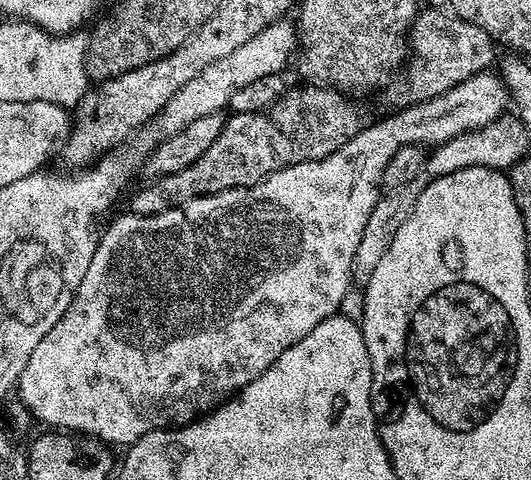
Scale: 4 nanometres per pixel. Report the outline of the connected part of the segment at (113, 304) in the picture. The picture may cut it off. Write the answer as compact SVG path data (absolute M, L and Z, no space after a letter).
M489 70L480 72L477 76L466 78L466 82L458 82L458 86L454 86L450 90L446 90L442 94L438 94L434 98L424 100L420 104L410 104L401 107L400 112L392 112L389 116L384 116L381 120L376 120L372 125L361 127L360 131L352 135L341 148L334 150L334 154L330 154L321 160L307 160L301 164L292 164L289 168L279 168L278 171L272 172L265 180L259 184L252 184L249 188L228 188L224 192L213 192L211 196L199 196L185 204L179 204L177 208L169 208L167 212L160 212L156 216L137 216L135 214L127 214L128 216L120 216L108 229L103 229L102 235L99 237L96 249L94 250L94 258L90 258L90 266L86 270L86 278L82 278L82 282L78 286L78 290L74 294L74 298L70 302L70 306L66 310L66 314L62 314L62 318L50 330L50 334L46 334L46 338L42 338L42 342L38 342L38 346L34 346L34 354L30 354L30 362L26 362L26 370L22 370L18 381L18 393L25 400L27 411L30 413L31 419L41 420L42 423L48 424L52 430L71 430L76 434L87 434L92 438L99 438L101 441L107 442L109 445L117 446L116 444L124 444L123 446L131 446L138 438L142 438L142 434L153 432L159 428L175 428L182 424L190 424L194 420L200 419L201 416L206 416L208 413L215 410L219 404L223 404L230 396L235 396L241 392L250 382L254 382L254 378L258 378L258 374L266 374L266 370L270 370L270 366L274 366L274 362L278 362L278 357L287 350L290 346L294 346L294 342L298 342L302 338L306 338L306 334L310 334L310 330L314 330L314 326L318 326L318 322L322 322L326 318L337 315L341 311L340 303L348 296L348 283L351 285L354 280L354 265L356 263L356 251L358 250L358 242L362 239L362 230L366 230L366 221L370 218L370 210L374 210L374 202L378 202L382 185L384 182L384 171L390 162L390 158L394 158L394 154L398 154L400 148L405 148L407 144L419 144L421 146L439 146L450 142L450 138L458 138L467 132L478 130L487 124L493 124L494 121L505 115L510 108L510 95L507 85L500 79L495 71Z

